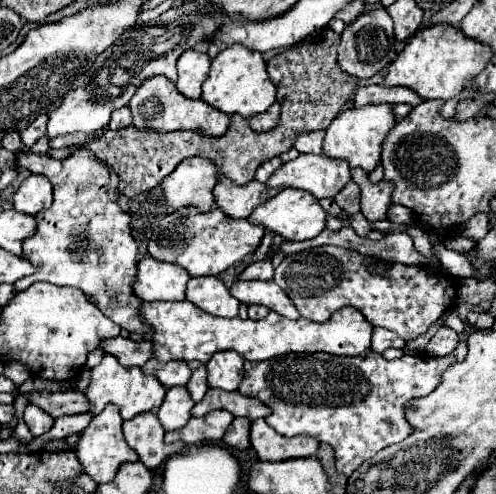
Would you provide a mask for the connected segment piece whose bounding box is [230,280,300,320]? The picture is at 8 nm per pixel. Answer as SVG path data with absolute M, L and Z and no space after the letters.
M234 282L230 288L232 296L238 298L244 304L262 304L286 318L300 318L300 312L292 304L292 300L286 296L286 292L274 282Z

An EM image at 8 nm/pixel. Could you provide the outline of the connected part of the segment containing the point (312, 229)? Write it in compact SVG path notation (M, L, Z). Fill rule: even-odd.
M286 188L280 190L274 198L260 204L252 214L250 222L262 224L266 230L272 230L274 234L280 234L286 240L308 240L316 238L326 228L326 210L320 206L320 202L310 196L310 192L302 192L298 188Z

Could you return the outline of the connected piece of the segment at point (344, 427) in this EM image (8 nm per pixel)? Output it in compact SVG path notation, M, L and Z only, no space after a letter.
M460 342L454 352L448 356L426 356L426 354L406 354L400 360L386 360L382 354L376 354L374 350L368 350L366 356L334 356L326 352L314 352L314 354L284 354L270 358L266 362L246 362L244 364L244 380L240 384L240 392L244 396L254 396L262 400L272 414L266 418L266 422L280 432L282 436L296 436L296 434L310 434L312 438L326 442L336 452L336 468L338 472L350 476L364 460L370 460L376 452L382 448L402 442L412 434L412 426L406 420L406 404L412 398L426 396L430 390L438 386L438 380L442 372L454 364L462 362L466 358L466 342Z

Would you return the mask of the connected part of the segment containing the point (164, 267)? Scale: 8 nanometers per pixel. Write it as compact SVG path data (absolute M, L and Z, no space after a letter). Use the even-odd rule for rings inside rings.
M154 258L138 262L138 274L134 282L134 294L144 302L186 300L186 284L190 274L178 264L162 264Z

